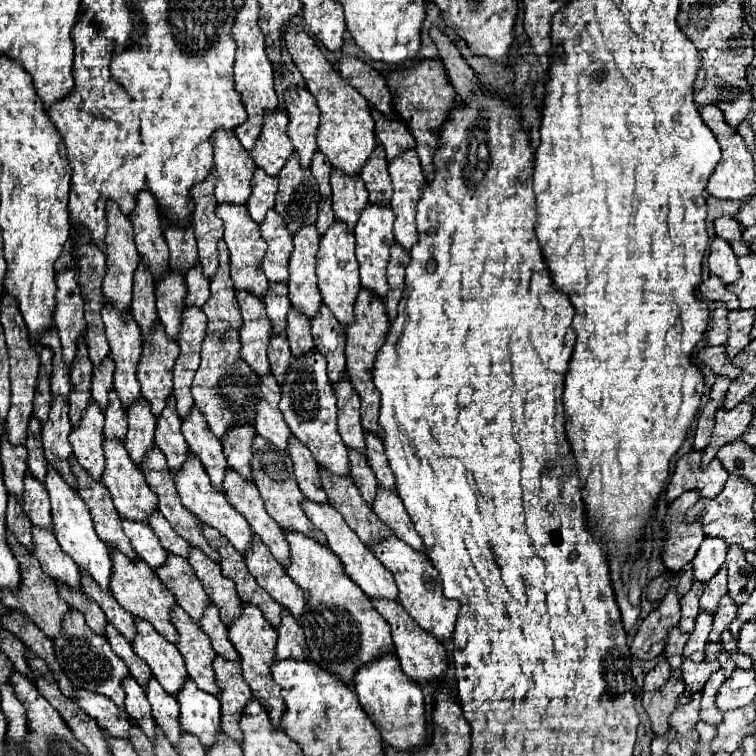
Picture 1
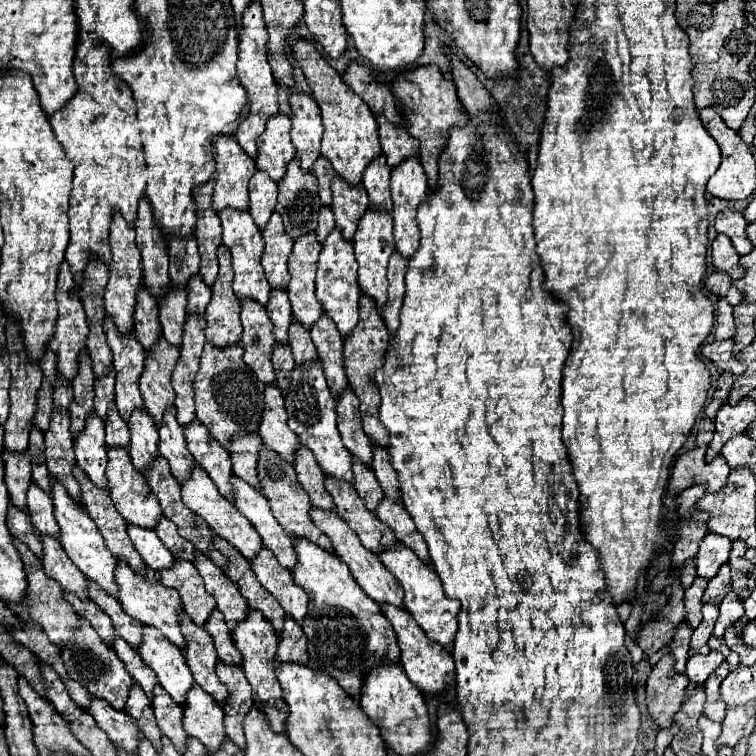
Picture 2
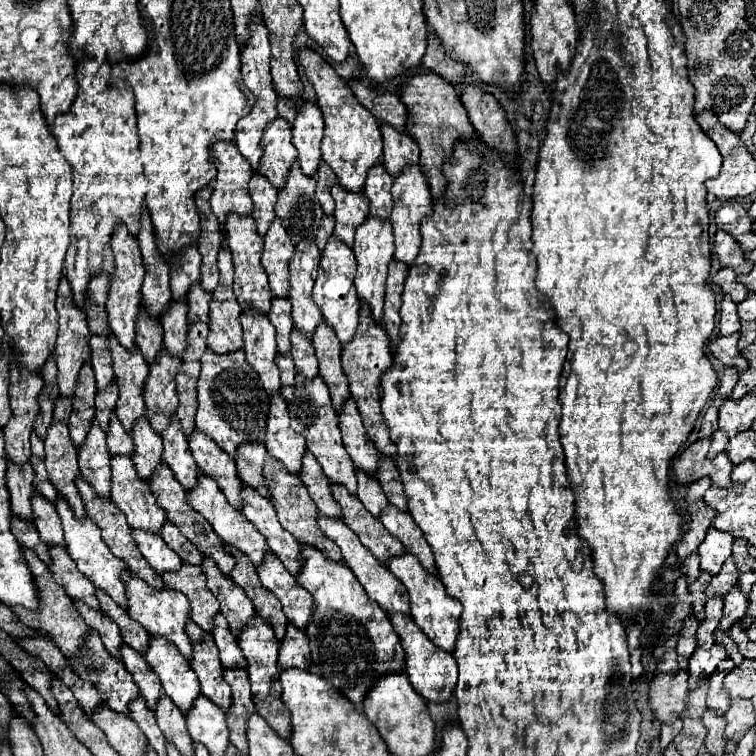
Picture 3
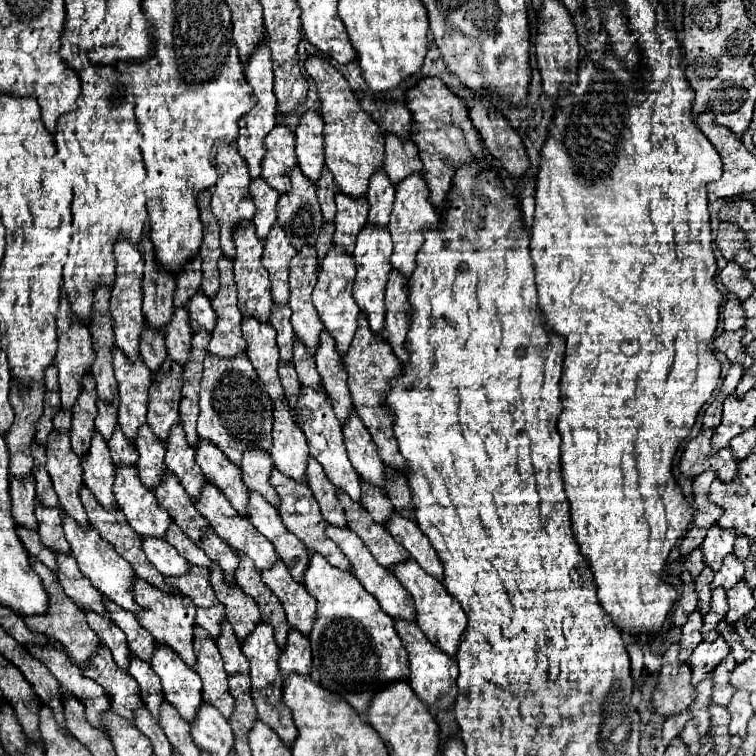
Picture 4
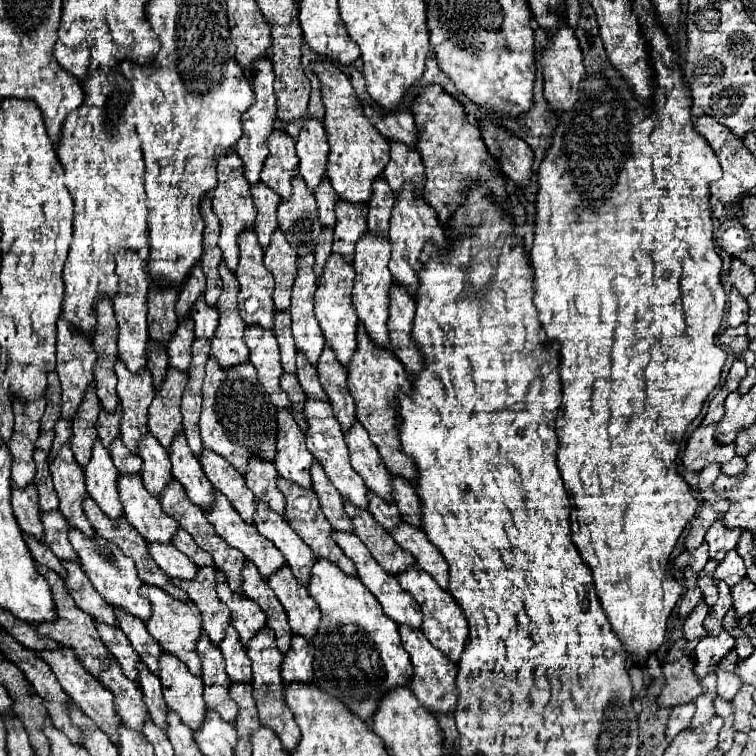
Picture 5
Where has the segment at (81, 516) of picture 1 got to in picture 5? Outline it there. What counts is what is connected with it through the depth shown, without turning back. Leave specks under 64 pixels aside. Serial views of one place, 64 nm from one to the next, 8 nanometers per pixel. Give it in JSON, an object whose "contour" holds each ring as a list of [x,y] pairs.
{"contour":[[[70,526],[70,534],[68,534],[74,550],[78,552],[80,556],[80,566],[82,570],[88,574],[90,582],[94,584],[94,588],[98,590],[98,594],[108,602],[112,604],[114,608],[120,608],[136,618],[140,618],[142,622],[148,622],[150,614],[152,614],[152,606],[150,602],[140,594],[140,586],[142,586],[142,580],[138,578],[138,570],[134,566],[134,560],[124,556],[122,550],[114,544],[110,544],[108,540],[96,536],[96,538],[86,538],[82,536],[78,530],[74,530]]]}

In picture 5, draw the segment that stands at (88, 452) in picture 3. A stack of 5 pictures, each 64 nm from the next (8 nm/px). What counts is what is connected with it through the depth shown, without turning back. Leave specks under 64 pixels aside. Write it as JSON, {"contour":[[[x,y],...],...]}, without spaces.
{"contour":[[[100,440],[94,442],[90,464],[84,470],[86,490],[108,518],[122,518],[124,508],[118,500],[118,470],[112,464],[110,452]]]}

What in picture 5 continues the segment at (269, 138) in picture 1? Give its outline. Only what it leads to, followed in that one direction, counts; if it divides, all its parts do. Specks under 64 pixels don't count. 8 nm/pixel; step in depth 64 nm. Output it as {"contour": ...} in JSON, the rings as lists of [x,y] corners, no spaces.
{"contour":[[[274,130],[268,138],[268,148],[270,148],[270,154],[260,174],[262,182],[268,188],[272,188],[282,200],[290,200],[292,176],[296,174],[296,168],[298,168],[294,140],[288,134]]]}

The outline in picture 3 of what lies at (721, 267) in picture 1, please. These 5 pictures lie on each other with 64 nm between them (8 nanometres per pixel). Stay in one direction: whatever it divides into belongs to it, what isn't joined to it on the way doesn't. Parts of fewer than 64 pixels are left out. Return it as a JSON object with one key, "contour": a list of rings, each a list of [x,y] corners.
{"contour":[[[724,230],[716,232],[714,252],[718,254],[722,266],[736,270],[736,274],[746,274],[752,270],[752,262],[746,260],[746,254],[740,248],[740,244],[736,242],[736,238],[732,238],[732,234],[726,234]]]}

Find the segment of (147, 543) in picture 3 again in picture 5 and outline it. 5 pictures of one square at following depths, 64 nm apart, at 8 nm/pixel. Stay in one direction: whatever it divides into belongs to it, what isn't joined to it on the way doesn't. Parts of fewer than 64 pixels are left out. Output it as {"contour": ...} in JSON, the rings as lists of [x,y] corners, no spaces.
{"contour":[[[150,544],[148,548],[150,548],[150,556],[154,558],[154,562],[170,578],[184,578],[184,580],[196,578],[194,574],[198,574],[200,568],[188,556],[178,552],[172,544]]]}

